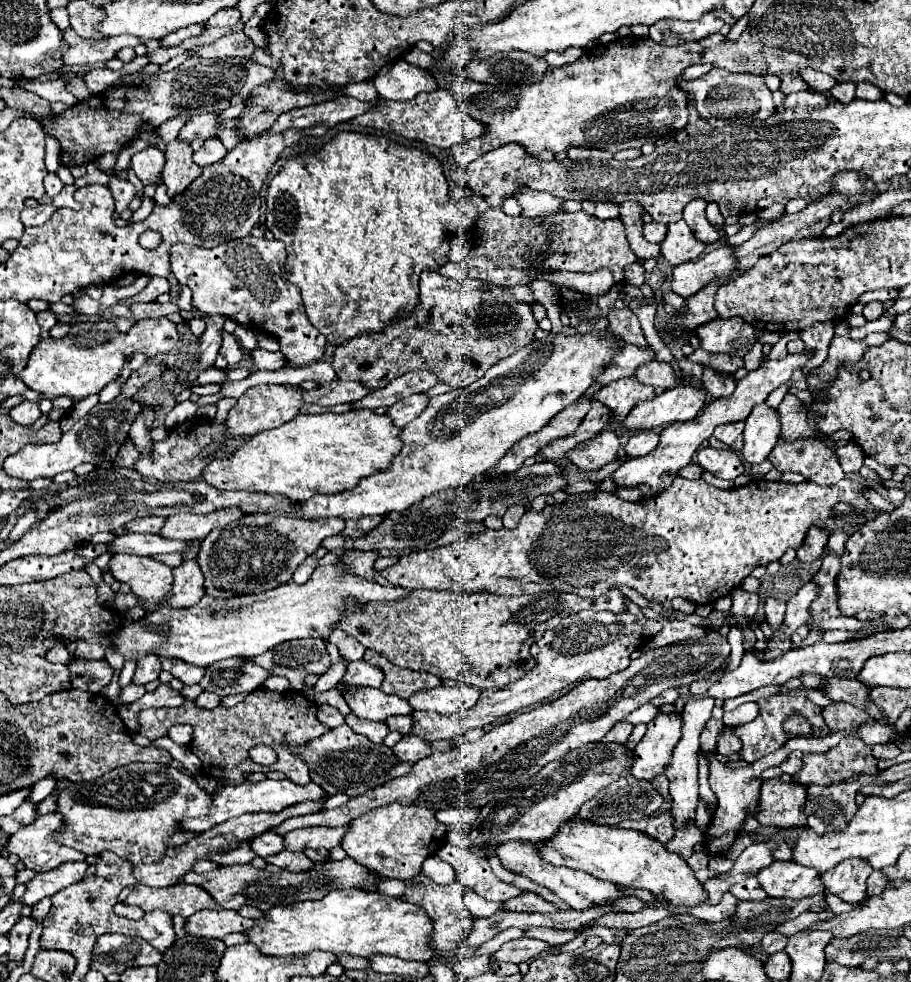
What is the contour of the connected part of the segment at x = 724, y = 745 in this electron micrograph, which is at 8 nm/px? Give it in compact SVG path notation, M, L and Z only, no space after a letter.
M726 726L724 732L718 736L718 752L722 756L730 756L734 752L738 752L742 748L742 742L740 738L732 732L732 726Z

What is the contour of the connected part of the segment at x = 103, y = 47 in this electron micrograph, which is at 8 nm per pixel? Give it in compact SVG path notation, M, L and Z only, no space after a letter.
M74 28L64 30L64 40L68 42L68 52L64 54L64 64L94 64L98 60L112 60L116 52L124 46L138 46L140 40L136 36L114 36L114 38L102 38L102 40L84 40L80 38Z

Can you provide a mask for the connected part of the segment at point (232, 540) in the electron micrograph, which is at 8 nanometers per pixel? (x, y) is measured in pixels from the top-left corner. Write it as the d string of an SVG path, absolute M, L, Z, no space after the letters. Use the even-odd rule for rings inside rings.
M252 514L244 516L228 528L210 532L198 552L198 564L206 576L206 594L214 598L230 598L240 594L256 594L292 580L292 572L320 548L322 540L344 530L338 516L324 520L304 520L284 514Z

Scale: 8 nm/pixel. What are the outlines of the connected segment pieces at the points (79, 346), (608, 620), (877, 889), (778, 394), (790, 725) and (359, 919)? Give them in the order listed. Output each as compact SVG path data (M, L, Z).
M168 318L140 320L128 332L120 332L112 322L76 322L70 326L64 340L42 340L28 360L28 366L20 372L20 380L52 400L56 396L70 396L74 400L98 394L110 380L114 380L122 366L134 356L134 352L146 354L148 358L166 354L178 344L176 324Z
M584 610L578 614L572 614L564 618L554 630L548 630L532 648L532 656L538 660L538 666L530 670L522 680L516 684L508 684L502 690L484 690L480 694L480 700L476 706L454 712L454 714L440 714L440 712L414 712L414 728L412 734L422 736L424 740L450 740L456 736L462 736L468 728L482 728L486 724L496 722L498 718L520 710L524 706L542 702L544 698L552 696L558 690L564 690L572 684L598 678L604 680L610 674L616 674L630 664L630 654L640 648L640 644L646 644L654 634L658 634L662 626L646 616L636 618L630 612L624 614L612 614L612 612L594 612Z
M880 870L872 872L870 878L868 878L868 894L870 894L870 896L872 896L872 894L874 894L874 896L882 896L886 884L888 884L888 882L886 882L886 878L884 878L884 874L882 874Z
M788 381L786 384L780 386L780 388L774 390L766 399L766 404L772 408L777 408L778 405L782 402L785 394L789 391L791 387L791 382Z
M794 714L784 722L784 732L788 732L790 740L792 738L816 738L814 732L812 732L812 726L800 714Z
M358 888L330 892L322 900L270 908L266 918L256 920L256 926L246 930L246 934L250 942L268 956L296 956L326 950L332 954L352 954L364 958L372 954L390 954L416 962L436 958L436 952L432 952L426 944L432 934L432 920L428 920L424 908L402 898Z

